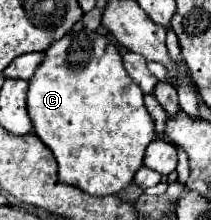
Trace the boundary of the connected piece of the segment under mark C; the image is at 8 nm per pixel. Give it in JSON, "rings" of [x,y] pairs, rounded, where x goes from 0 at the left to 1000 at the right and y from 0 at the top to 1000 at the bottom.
{"rings":[[[384,141],[318,159],[213,223],[185,314],[137,359],[128,505],[166,614],[242,677],[280,741],[280,814],[450,895],[536,886],[602,850],[630,823],[640,777],[678,750],[697,659],[735,632],[735,559],[687,495],[678,414],[602,341],[555,205],[479,150]]]}

